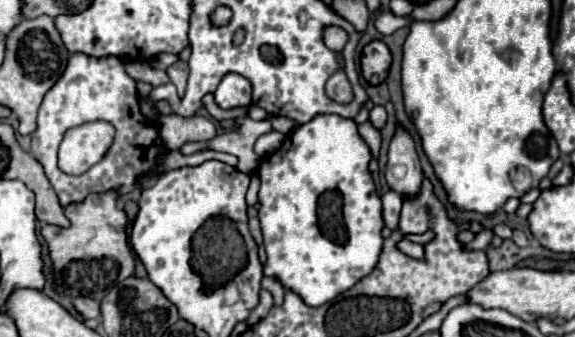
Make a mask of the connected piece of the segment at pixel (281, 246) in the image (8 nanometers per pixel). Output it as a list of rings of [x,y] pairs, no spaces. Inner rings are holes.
[[[321,114],[311,122],[301,124],[285,136],[277,152],[261,160],[257,170],[261,178],[259,190],[259,220],[267,250],[265,276],[277,278],[285,290],[295,292],[307,306],[321,306],[339,294],[347,292],[361,278],[365,278],[379,260],[383,248],[383,216],[381,198],[369,172],[371,152],[357,132],[353,120]],[[327,192],[329,192],[329,234],[327,234]]]

